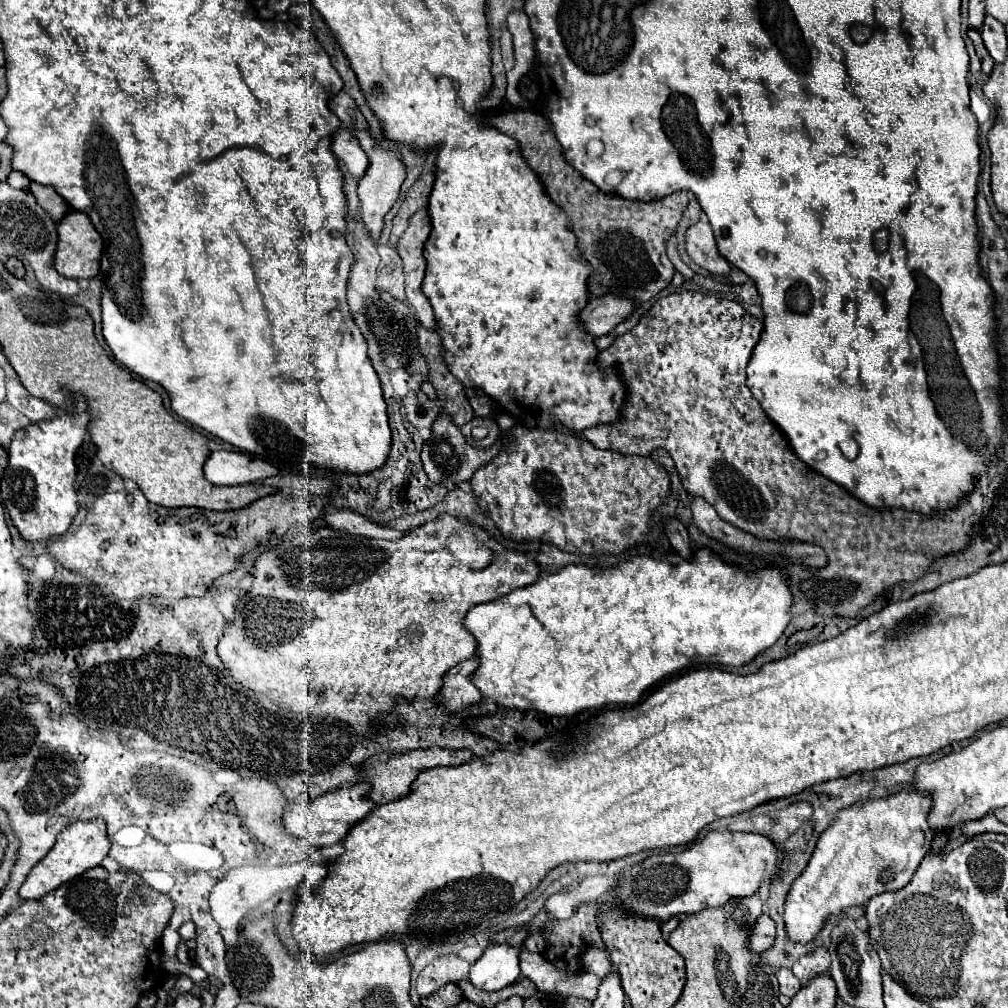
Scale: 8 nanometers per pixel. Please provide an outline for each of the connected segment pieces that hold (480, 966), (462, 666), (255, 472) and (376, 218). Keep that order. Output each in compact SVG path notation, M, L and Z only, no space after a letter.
M493 943L485 953L471 965L469 979L477 989L499 991L513 985L519 977L519 953L523 947L509 943Z
M473 657L473 659L457 663L445 675L441 697L443 697L443 703L447 707L447 713L459 713L467 705L477 703L477 701L483 699L481 691L471 681L477 667L479 667L479 657Z
M213 451L211 457L205 463L205 477L215 483L215 485L245 485L245 483L257 483L263 481L267 477L277 475L279 469L273 467L271 463L267 463L265 459L257 457L257 455L249 455L249 453L241 453L241 451Z
M353 131L357 137L359 137L359 143L361 147L367 151L369 155L369 171L365 173L365 177L359 181L359 187L357 187L357 193L359 193L359 199L361 199L361 217L369 229L369 233L373 237L379 237L381 229L383 229L383 217L385 213L391 209L391 205L399 199L399 189L401 189L401 183L405 181L405 163L401 159L401 153L395 151L395 149L385 149L375 137L371 137L371 133L367 131Z

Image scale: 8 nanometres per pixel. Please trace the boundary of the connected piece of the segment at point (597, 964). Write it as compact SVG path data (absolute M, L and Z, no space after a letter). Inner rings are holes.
M591 947L583 955L583 967L585 967L585 971L589 971L589 973L603 979L611 971L613 965L611 965L611 961L609 961L609 957L607 957L607 953L603 949L599 951L599 949Z

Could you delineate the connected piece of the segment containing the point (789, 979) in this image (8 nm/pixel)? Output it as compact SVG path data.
M787 967L779 969L777 979L779 979L779 989L781 989L781 993L783 993L783 995L787 995L787 997L793 997L793 995L801 989L799 979L797 979L797 977L793 975L793 971L791 971L791 969L787 969Z

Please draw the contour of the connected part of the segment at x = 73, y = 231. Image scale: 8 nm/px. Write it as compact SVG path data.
M71 211L59 223L59 245L55 267L61 275L73 279L97 277L103 253L103 239L93 227L89 215Z

